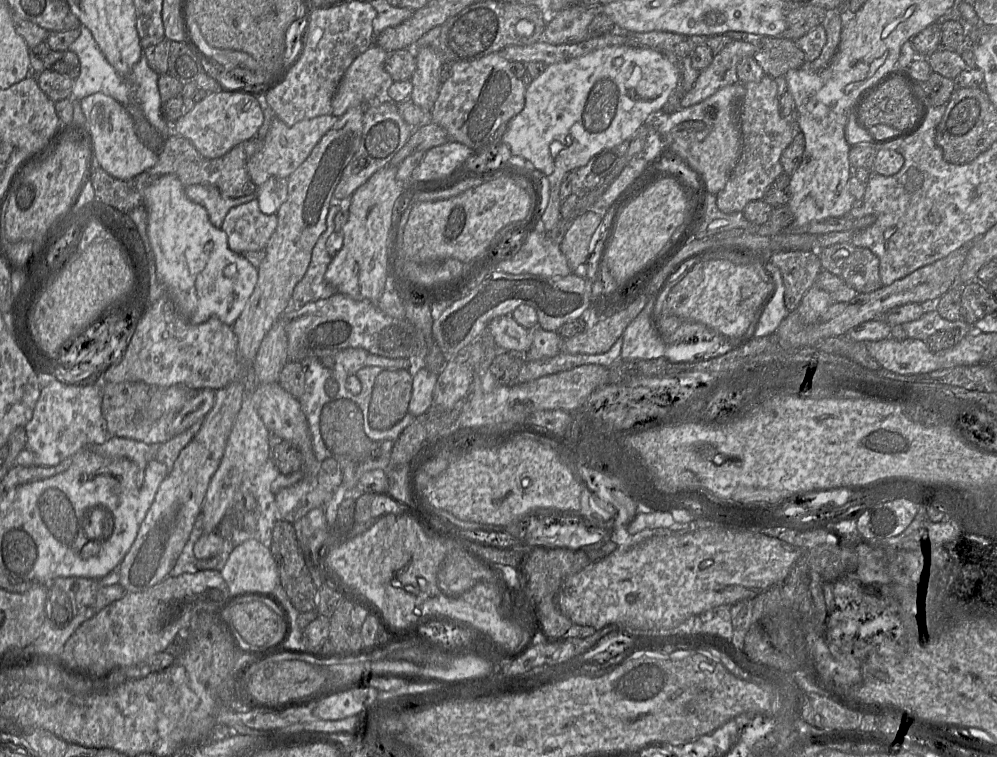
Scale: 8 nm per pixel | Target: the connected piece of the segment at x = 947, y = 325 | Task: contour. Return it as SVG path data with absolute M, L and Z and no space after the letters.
M937 310L924 313L919 319L902 324L908 338L926 341L927 338L940 330L960 328L968 329L968 335L979 335L981 332L975 325L968 324L964 319L949 321L940 316Z

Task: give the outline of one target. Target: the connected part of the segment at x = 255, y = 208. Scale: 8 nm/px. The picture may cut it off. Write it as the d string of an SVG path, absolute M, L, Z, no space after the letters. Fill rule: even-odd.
M257 199L231 208L221 226L227 234L228 246L238 254L246 251L265 249L270 237L277 228L276 214L264 214L260 211Z

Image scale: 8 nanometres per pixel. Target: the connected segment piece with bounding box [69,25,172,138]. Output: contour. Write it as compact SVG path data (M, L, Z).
M81 25L79 30L79 37L69 48L78 56L80 62L80 73L72 89L73 98L82 100L91 94L103 93L114 98L123 106L141 107L149 123L164 138L169 135L172 132L172 125L162 115L162 100L158 89L159 75L150 68L144 51L131 72L127 76L120 76L106 60L91 31L84 25Z

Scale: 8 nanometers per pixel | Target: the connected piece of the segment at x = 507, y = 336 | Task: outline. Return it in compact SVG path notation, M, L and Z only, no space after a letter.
M512 315L491 320L487 326L487 333L493 337L498 352L526 353L532 345L531 331L519 325Z

